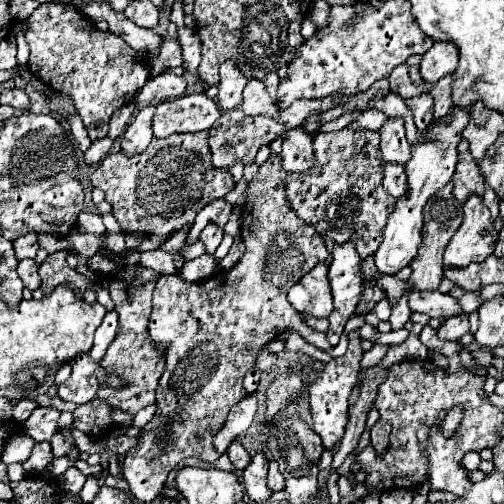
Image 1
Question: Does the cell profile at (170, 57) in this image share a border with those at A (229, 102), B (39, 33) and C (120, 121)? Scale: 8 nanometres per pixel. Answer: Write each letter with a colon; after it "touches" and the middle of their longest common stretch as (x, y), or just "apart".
A: apart
B: touches (148, 67)
C: apart

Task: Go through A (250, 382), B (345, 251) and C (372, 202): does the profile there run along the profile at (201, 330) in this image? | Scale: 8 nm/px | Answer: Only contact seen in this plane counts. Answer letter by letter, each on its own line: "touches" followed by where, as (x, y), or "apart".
A: touches (243, 378)
B: touches (330, 343)
C: touches (295, 212)

